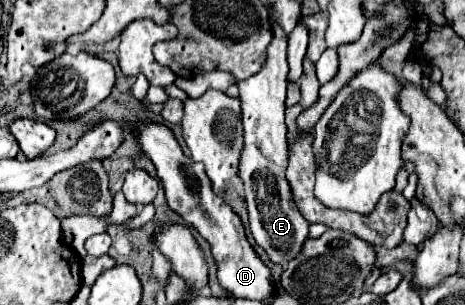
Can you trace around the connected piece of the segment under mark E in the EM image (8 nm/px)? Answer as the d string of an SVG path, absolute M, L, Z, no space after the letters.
M274 25L274 41L268 49L268 61L256 75L236 81L224 71L210 71L194 79L176 79L176 85L184 89L190 97L201 97L208 89L225 92L231 85L240 89L242 101L242 123L244 123L244 151L240 161L240 179L246 189L246 203L250 213L250 231L260 247L266 249L268 258L282 266L292 261L304 247L308 239L308 221L300 215L292 199L292 189L286 179L288 165L288 143L286 143L286 123L284 123L284 101L286 101L286 33L282 27Z

